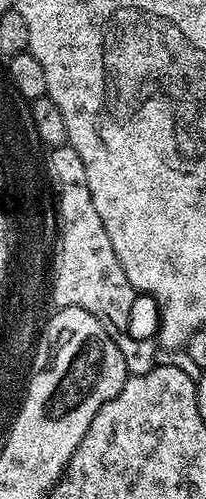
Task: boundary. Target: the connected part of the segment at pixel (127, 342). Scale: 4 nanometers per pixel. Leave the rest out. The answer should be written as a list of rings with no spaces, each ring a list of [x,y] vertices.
[[[66,144],[48,151],[46,172],[55,195],[57,215],[53,268],[58,274],[58,302],[91,312],[91,316],[103,324],[107,336],[115,340],[119,352],[123,352],[126,375],[143,376],[158,365],[159,346],[156,341],[144,342],[129,335],[133,301],[139,294],[133,289],[131,280],[127,280],[127,272],[123,272],[123,264],[119,264],[119,256],[115,256],[115,248],[111,248],[107,228],[103,228],[103,220],[99,220],[99,212],[95,212],[91,188],[87,184],[87,168],[83,168],[79,152]]]

